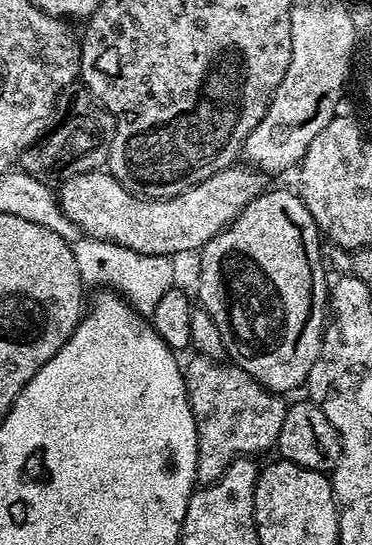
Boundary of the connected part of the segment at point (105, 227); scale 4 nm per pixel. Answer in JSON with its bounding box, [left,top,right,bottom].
[57,164,264,254]

